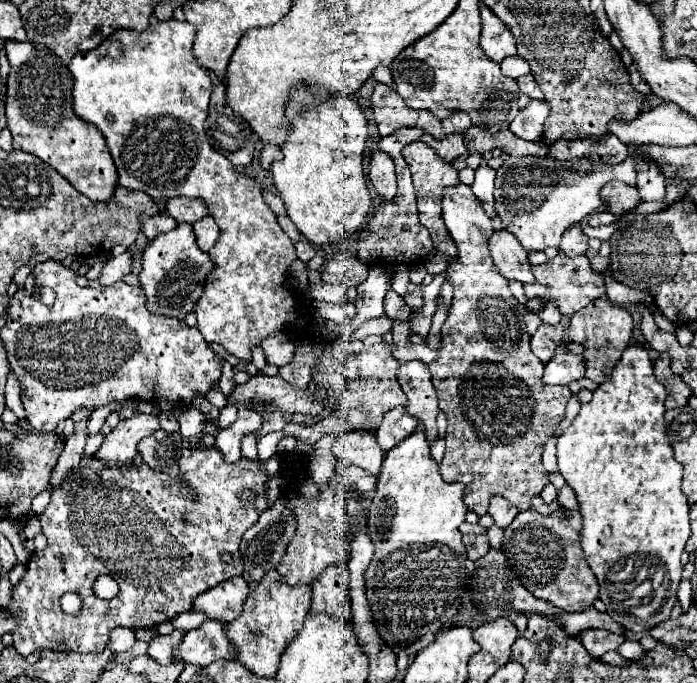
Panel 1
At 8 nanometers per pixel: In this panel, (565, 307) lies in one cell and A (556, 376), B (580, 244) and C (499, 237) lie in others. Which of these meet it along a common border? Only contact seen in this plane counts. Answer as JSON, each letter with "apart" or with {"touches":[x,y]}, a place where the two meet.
{"A":"apart","B":{"touches":[569,256]},"C":{"touches":[532,274]}}

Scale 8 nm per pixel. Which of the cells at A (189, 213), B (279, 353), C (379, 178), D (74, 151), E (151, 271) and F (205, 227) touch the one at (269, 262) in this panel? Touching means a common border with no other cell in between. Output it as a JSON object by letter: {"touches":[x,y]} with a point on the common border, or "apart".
{"A":{"touches":[191,198]},"B":{"touches":[275,332]},"C":"apart","D":{"touches":[91,123]},"E":{"touches":[205,280]},"F":{"touches":[219,232]}}

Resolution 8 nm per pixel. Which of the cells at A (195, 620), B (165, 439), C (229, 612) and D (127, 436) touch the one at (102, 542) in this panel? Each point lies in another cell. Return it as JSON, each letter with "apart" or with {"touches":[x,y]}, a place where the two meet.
{"A":{"touches":[181,612]},"B":{"touches":[164,471]},"C":{"touches":[213,587]},"D":{"touches":[108,465]}}

